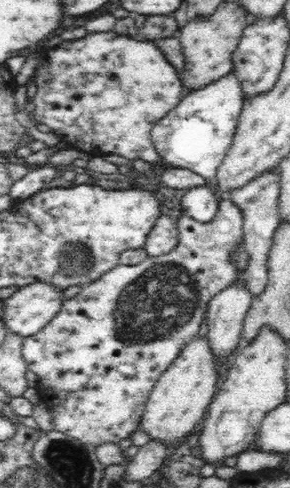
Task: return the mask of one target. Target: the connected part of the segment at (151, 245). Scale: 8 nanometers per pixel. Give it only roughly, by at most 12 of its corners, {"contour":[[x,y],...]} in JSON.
{"contour":[[161,214],[144,243],[150,257],[171,253],[178,229]]}

